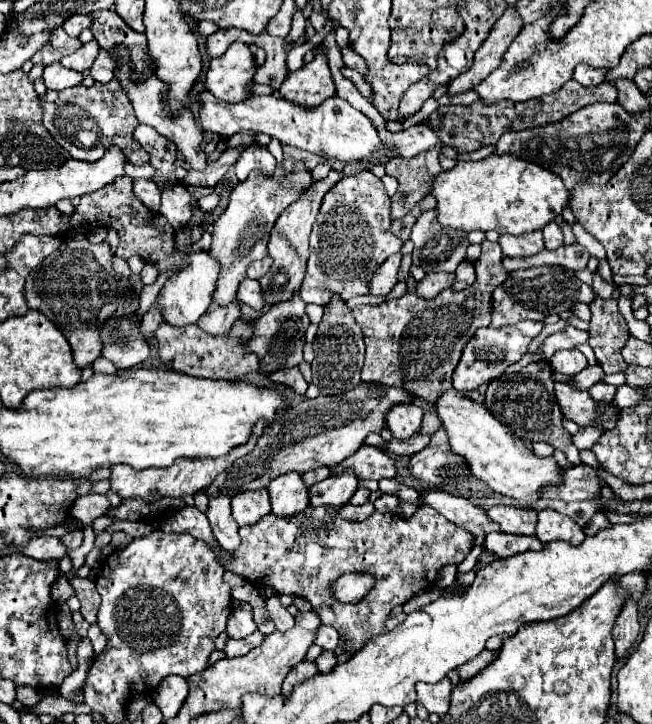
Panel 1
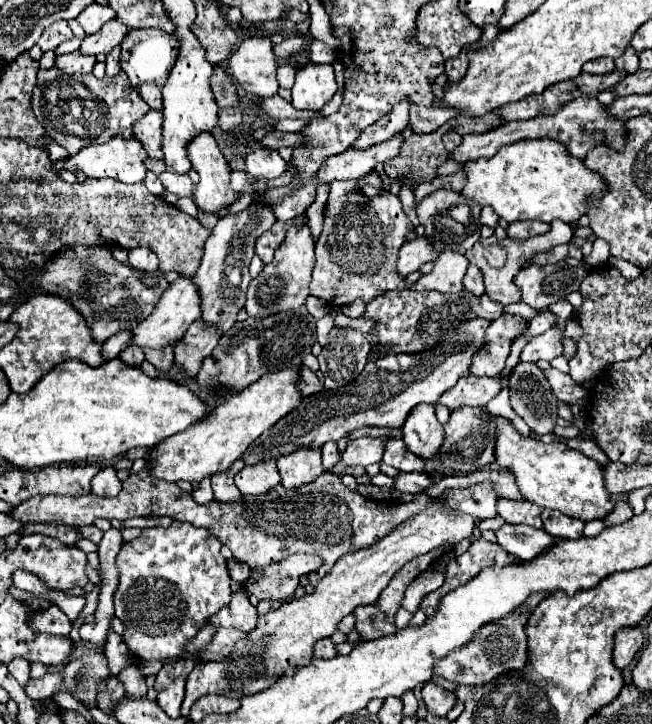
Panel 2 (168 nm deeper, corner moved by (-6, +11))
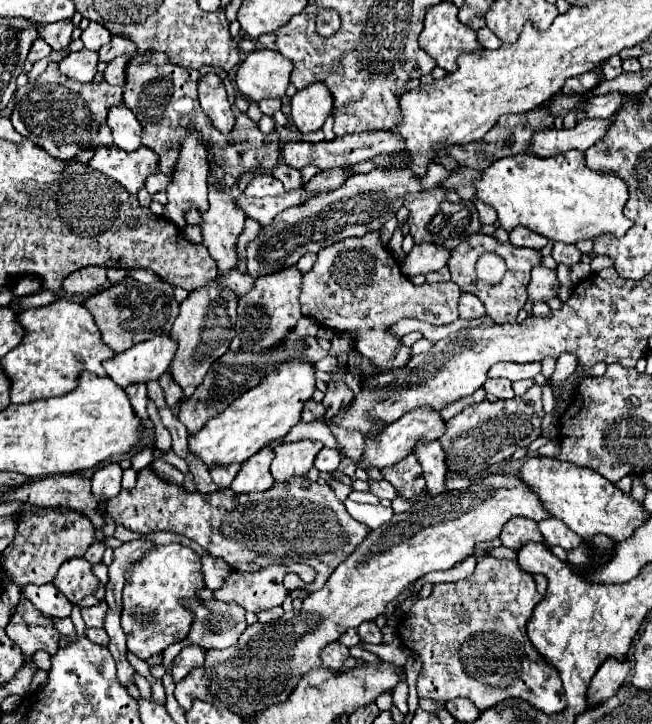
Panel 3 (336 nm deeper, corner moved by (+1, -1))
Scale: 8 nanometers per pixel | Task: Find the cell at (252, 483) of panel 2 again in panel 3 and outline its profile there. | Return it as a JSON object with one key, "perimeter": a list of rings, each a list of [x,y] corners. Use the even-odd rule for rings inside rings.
{"perimeter":[[[263,448],[257,452],[257,456],[251,456],[245,464],[241,464],[239,474],[235,476],[231,490],[241,494],[241,492],[263,492],[273,486],[273,476],[269,472],[273,460],[273,450]]]}

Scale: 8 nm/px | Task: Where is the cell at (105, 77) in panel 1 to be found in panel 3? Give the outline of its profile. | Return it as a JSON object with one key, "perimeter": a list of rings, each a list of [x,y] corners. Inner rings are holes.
{"perimeter":[[[119,56],[115,60],[109,62],[107,70],[105,70],[105,80],[109,84],[115,84],[115,86],[123,86],[125,84],[125,68],[129,64],[131,56]]]}

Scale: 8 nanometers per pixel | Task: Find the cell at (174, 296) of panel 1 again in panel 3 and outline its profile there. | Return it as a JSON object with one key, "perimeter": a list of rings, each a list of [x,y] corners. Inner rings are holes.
{"perimeter":[[[155,336],[153,340],[135,344],[117,354],[113,360],[105,360],[103,368],[119,388],[139,382],[147,384],[149,380],[159,380],[167,372],[173,352],[175,344],[171,336]]]}

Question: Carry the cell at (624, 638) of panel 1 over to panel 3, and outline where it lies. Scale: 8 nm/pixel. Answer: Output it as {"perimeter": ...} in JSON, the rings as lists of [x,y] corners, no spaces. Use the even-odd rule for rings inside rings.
{"perimeter":[[[609,658],[593,676],[589,688],[587,688],[587,704],[589,706],[599,706],[601,702],[609,700],[611,696],[617,694],[625,678],[629,676],[629,660],[615,660]]]}

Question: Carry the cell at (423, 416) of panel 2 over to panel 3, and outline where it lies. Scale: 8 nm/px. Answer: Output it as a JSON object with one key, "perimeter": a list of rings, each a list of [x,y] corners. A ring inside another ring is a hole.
{"perimeter":[[[429,442],[429,444],[417,444],[413,450],[417,456],[419,464],[423,466],[423,476],[427,480],[427,490],[431,496],[439,496],[445,492],[445,474],[447,474],[447,464],[445,464],[445,454],[439,442]]]}

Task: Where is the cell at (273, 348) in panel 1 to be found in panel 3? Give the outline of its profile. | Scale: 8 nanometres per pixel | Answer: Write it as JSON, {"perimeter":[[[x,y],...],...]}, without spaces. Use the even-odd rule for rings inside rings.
{"perimeter":[[[289,332],[287,342],[281,344],[281,348],[273,348],[269,352],[263,354],[251,354],[251,352],[227,352],[223,354],[207,372],[207,376],[203,378],[203,382],[197,386],[197,390],[193,392],[193,396],[185,402],[181,402],[179,414],[177,418],[187,426],[189,434],[197,434],[203,424],[207,424],[209,418],[219,416],[237,396],[241,396],[243,392],[247,392],[249,388],[253,388],[257,382],[261,382],[263,376],[267,376],[269,372],[275,370],[275,366],[279,362],[285,362],[289,358],[299,358],[299,360],[309,360],[309,362],[319,362],[321,358],[327,356],[327,350],[323,350],[317,344],[317,338],[309,336],[309,338],[299,338],[295,332]]]}

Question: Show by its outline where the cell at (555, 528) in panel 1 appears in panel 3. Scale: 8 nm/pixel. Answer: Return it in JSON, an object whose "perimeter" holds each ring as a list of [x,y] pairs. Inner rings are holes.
{"perimeter":[[[547,518],[547,520],[539,522],[539,530],[545,536],[547,544],[561,546],[565,550],[573,550],[583,542],[581,536],[577,536],[573,530],[565,528],[565,524],[561,520],[555,520],[555,518]]]}

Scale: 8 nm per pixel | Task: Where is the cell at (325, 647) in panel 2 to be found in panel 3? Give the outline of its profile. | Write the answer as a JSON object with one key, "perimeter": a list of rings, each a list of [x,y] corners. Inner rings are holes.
{"perimeter":[[[333,642],[321,650],[321,660],[325,668],[339,670],[347,658],[349,658],[349,648],[343,646],[341,642]]]}

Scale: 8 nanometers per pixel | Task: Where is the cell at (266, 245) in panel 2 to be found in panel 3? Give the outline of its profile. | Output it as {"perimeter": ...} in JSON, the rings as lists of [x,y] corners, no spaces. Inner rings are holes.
{"perimeter":[[[433,164],[433,168],[429,168],[421,180],[413,180],[413,176],[409,176],[405,170],[375,168],[369,174],[355,174],[337,192],[329,192],[329,196],[317,196],[317,200],[309,200],[309,204],[287,208],[285,212],[277,214],[269,226],[263,226],[257,238],[247,244],[247,272],[253,278],[267,276],[297,264],[297,260],[307,252],[317,254],[319,250],[349,236],[377,232],[403,206],[405,194],[445,182],[449,174],[451,172],[441,164]]]}

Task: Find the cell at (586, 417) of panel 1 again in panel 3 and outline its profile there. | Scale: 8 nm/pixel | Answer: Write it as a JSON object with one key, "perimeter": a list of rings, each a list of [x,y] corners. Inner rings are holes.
{"perimeter":[[[537,384],[531,386],[523,396],[515,396],[513,400],[483,400],[479,404],[467,406],[463,412],[447,420],[447,430],[439,438],[447,456],[449,474],[475,480],[487,466],[511,458],[517,448],[525,448],[535,438],[539,438],[543,416],[545,412],[541,404],[541,386]]]}

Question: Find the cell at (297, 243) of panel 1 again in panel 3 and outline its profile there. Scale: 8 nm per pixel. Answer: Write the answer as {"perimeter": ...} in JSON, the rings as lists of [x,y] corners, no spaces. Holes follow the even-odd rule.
{"perimeter":[[[293,266],[285,272],[275,272],[273,276],[257,278],[251,292],[239,298],[237,306],[237,336],[241,340],[241,348],[249,352],[263,352],[285,342],[287,332],[295,328],[297,320],[303,316],[299,310],[299,288],[301,288],[301,272]]]}

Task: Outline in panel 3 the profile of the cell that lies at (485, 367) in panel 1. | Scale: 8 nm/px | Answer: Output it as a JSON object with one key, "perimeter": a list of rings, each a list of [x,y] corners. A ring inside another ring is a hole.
{"perimeter":[[[501,378],[501,380],[487,380],[487,382],[483,384],[483,388],[485,388],[487,392],[491,392],[493,396],[497,396],[499,400],[509,400],[509,398],[515,396],[515,392],[513,392],[513,388],[511,388],[511,382],[505,380],[505,378]]]}

